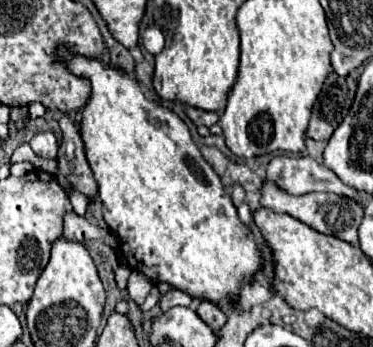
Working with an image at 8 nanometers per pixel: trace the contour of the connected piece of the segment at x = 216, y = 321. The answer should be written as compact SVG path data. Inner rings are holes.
M201 300L199 308L197 308L197 314L199 314L199 318L201 318L211 330L219 330L219 328L227 322L225 312L223 312L219 306L209 304L207 300Z

